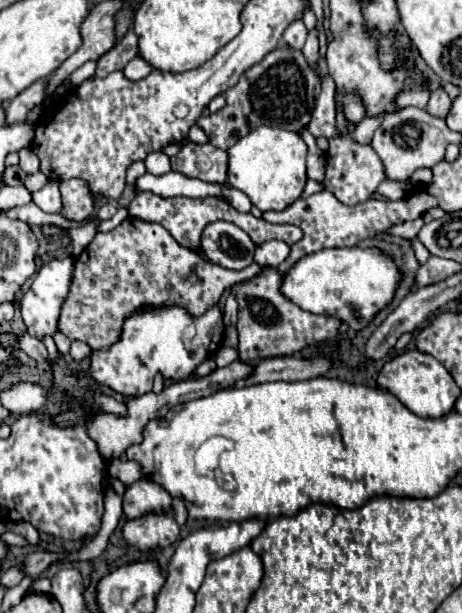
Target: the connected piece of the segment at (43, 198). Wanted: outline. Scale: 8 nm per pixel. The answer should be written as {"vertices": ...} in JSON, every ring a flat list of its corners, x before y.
{"vertices":[[49,180,42,190,32,193,32,201,45,212,60,214,62,198,60,198,58,186,60,184,56,180]]}

